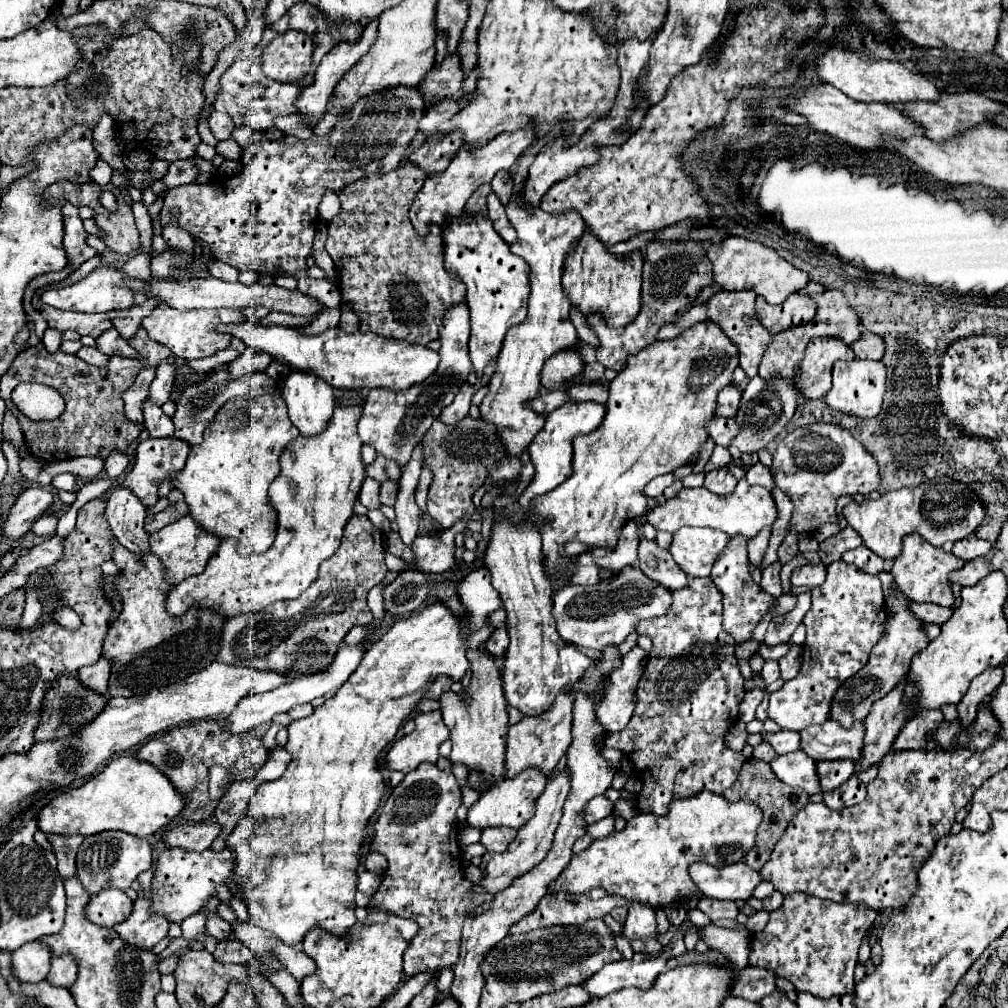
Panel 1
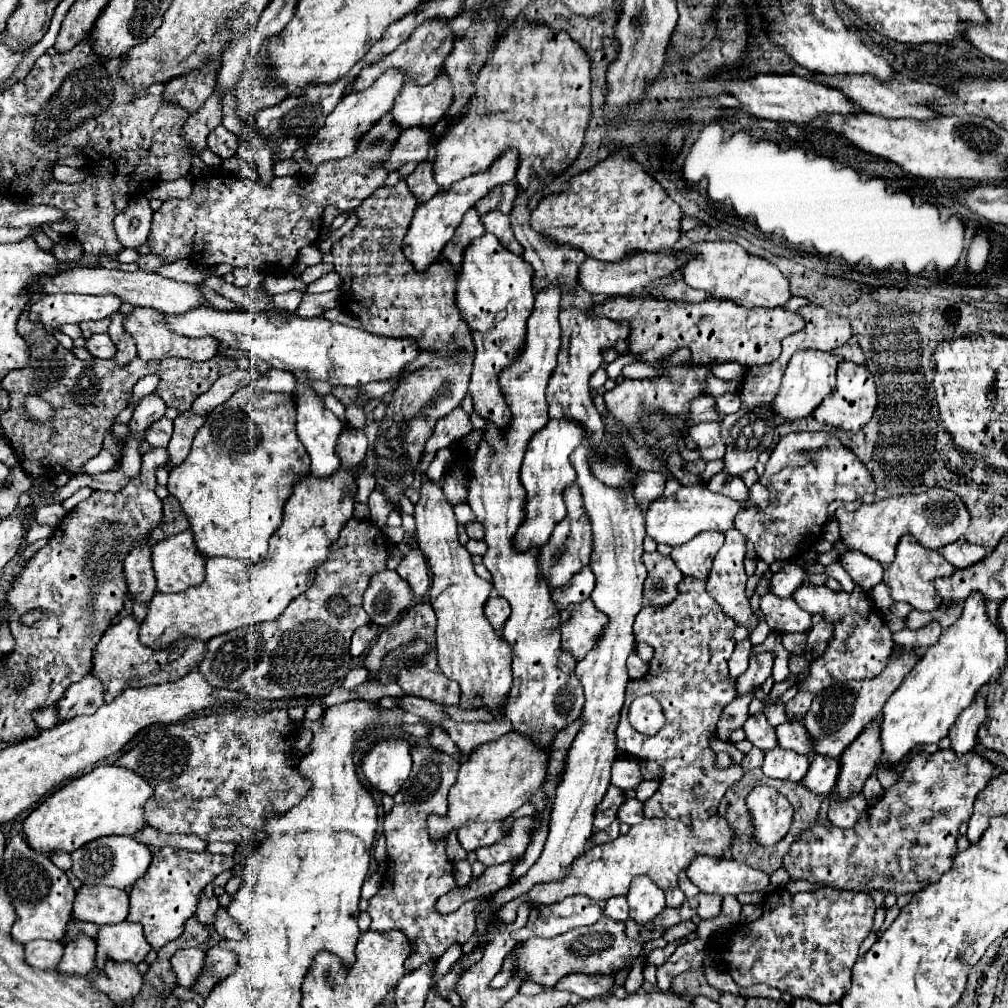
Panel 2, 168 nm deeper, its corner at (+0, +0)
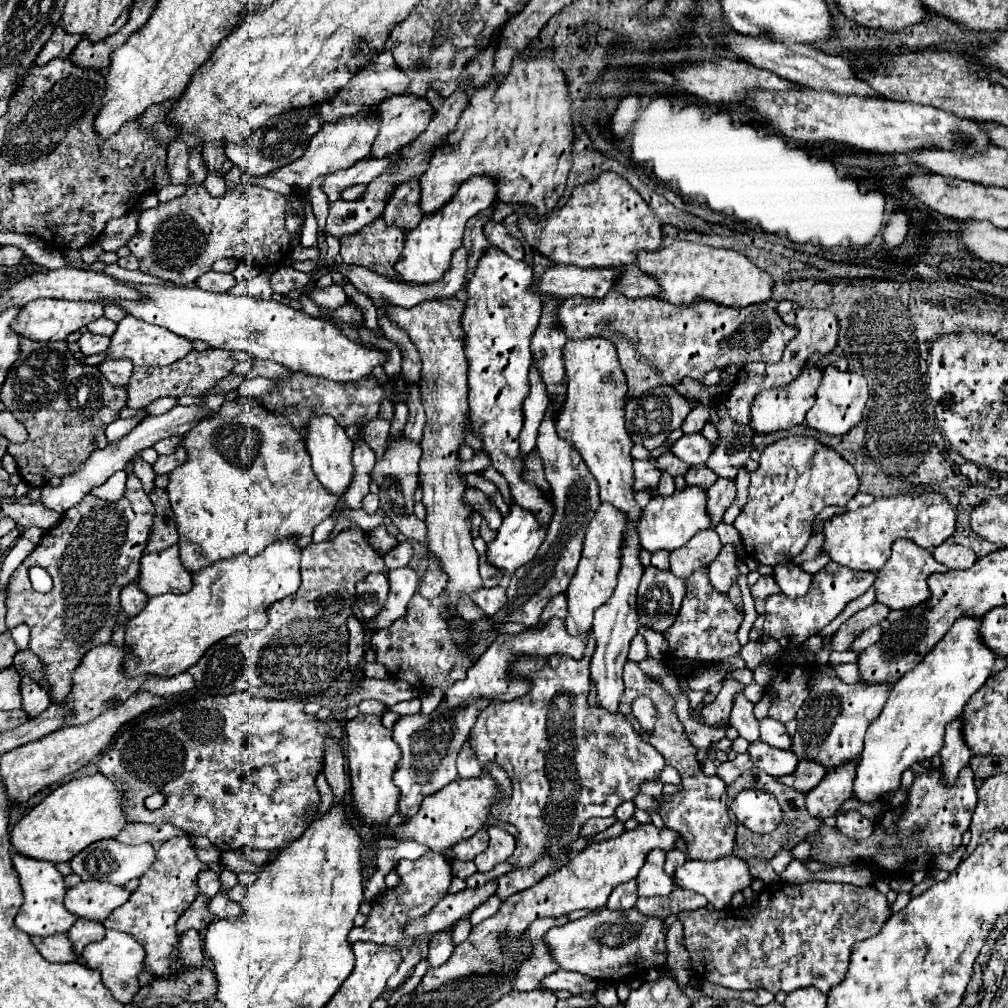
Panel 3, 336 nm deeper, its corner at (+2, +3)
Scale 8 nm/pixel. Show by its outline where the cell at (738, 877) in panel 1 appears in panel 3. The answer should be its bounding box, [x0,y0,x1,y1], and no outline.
[674,856,756,910]

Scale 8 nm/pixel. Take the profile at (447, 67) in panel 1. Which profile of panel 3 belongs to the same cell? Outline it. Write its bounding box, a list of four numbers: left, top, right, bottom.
[372,94,434,158]

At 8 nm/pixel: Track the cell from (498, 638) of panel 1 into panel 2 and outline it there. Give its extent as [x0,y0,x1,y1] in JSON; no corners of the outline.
[484,597,510,631]

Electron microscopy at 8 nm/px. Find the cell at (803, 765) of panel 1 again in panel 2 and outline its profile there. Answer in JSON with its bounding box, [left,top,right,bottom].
[762,747,810,781]

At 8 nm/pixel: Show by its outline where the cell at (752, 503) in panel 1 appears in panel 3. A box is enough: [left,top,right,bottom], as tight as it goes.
[638,486,712,552]

